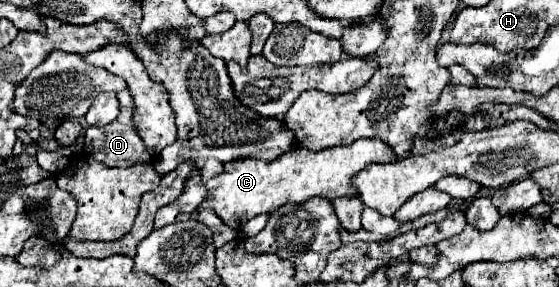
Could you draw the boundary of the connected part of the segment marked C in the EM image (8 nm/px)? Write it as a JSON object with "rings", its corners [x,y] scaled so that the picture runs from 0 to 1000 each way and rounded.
{"rings":[[[653,481],[624,509],[599,509],[571,530],[528,516],[524,530],[506,537],[485,564],[370,557],[360,585],[360,634],[370,655],[370,704],[363,704],[356,732],[370,725],[385,739],[417,801],[431,801],[453,753],[470,739],[485,746],[513,704],[535,711],[556,683],[578,683],[585,697],[606,683],[631,683],[635,655],[628,648],[628,613],[635,613],[664,564],[707,564],[707,537],[685,495]]]}

